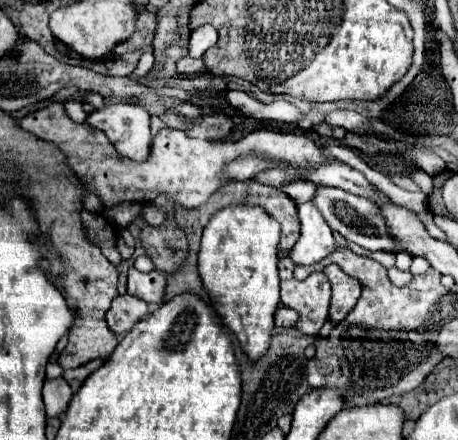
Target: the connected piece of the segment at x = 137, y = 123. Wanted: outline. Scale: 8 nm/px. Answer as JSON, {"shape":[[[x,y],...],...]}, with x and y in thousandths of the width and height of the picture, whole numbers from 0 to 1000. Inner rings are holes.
{"shape":[[[253,232],[192,259],[188,277],[240,314],[253,341],[293,364],[310,364],[328,336],[328,259],[293,236]]]}

